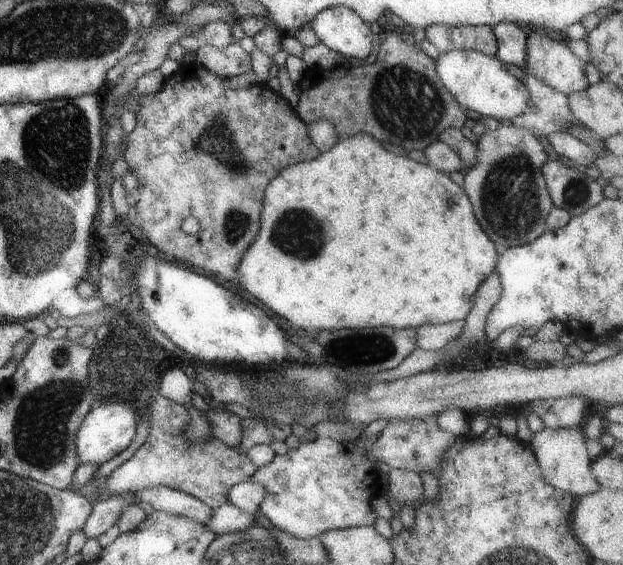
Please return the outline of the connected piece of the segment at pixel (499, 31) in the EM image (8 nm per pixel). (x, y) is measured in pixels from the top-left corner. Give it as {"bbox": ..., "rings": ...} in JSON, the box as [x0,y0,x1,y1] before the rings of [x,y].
{"bbox":[492,22,526,69],"rings":[[[500,22],[492,27],[498,47],[496,59],[504,65],[526,69],[526,35],[523,29],[510,22]]]}

